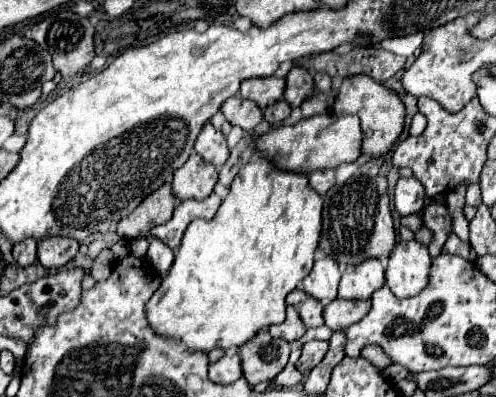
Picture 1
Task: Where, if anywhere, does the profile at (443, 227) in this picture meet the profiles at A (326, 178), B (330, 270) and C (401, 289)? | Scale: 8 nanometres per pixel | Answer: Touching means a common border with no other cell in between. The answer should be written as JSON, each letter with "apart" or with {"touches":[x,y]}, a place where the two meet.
{"A":"apart","B":"apart","C":{"touches":[429,252]}}

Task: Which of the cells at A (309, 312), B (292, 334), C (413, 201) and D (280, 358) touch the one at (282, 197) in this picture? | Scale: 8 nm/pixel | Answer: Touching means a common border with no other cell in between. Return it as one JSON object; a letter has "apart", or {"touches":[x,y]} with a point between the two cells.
{"A":{"touches":[289,294]},"B":{"touches":[282,321]},"C":"apart","D":{"touches":[253,338]}}

